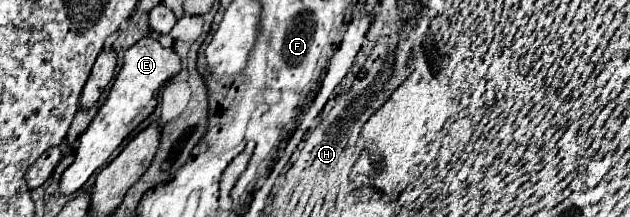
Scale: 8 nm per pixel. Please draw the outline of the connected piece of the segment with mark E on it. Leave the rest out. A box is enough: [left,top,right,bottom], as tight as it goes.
[58,37,180,195]

